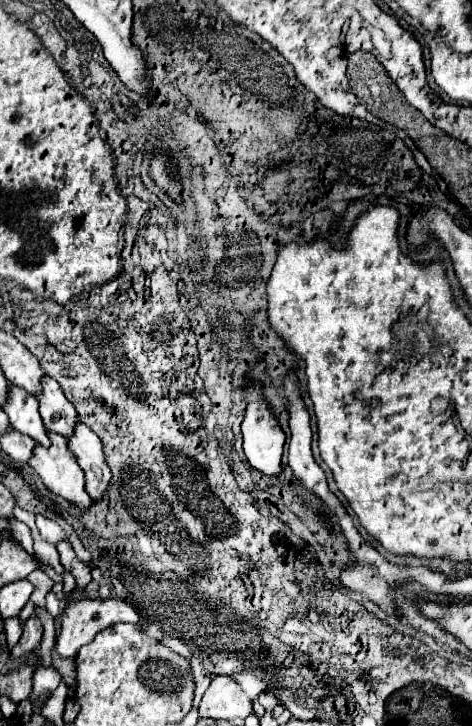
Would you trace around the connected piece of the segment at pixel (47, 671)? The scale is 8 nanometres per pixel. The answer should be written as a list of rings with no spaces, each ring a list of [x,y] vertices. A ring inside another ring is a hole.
[[[38,668],[34,674],[34,690],[30,694],[30,698],[38,698],[42,692],[54,692],[56,686],[60,684],[62,676],[58,674],[56,668]]]

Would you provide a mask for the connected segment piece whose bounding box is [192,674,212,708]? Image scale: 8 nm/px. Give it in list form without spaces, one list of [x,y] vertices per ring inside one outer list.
[[[206,674],[206,676],[204,676],[204,678],[200,680],[200,682],[196,683],[193,705],[192,705],[194,708],[198,708],[202,699],[202,695],[210,685],[210,680],[212,680],[212,676],[208,676],[208,674]]]

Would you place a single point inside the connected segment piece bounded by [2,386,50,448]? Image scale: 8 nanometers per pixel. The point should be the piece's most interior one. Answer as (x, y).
(22, 409)

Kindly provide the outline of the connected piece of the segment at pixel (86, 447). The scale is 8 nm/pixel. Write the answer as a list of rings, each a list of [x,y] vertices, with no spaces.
[[[78,422],[72,436],[68,438],[68,448],[74,452],[74,458],[78,458],[78,464],[86,474],[86,492],[90,498],[100,500],[112,476],[102,452],[100,438],[86,424]]]

